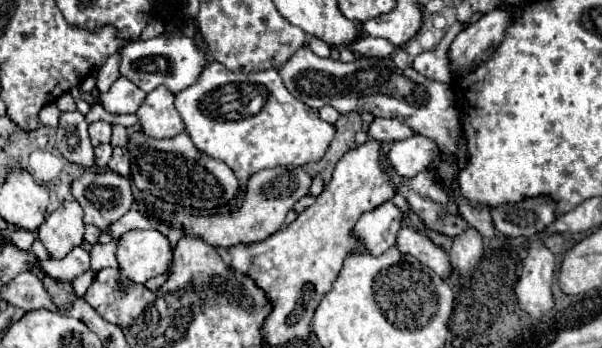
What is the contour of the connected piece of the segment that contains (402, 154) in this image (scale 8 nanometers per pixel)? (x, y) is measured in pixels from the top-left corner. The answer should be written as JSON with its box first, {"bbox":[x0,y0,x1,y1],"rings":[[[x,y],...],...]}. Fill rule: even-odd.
{"bbox":[388,133,438,179],"rings":[[[418,133],[410,139],[392,143],[392,147],[388,151],[388,159],[390,159],[392,167],[396,169],[396,173],[402,177],[408,177],[408,179],[418,175],[420,171],[428,169],[428,165],[432,163],[432,159],[436,155],[438,155],[436,143]]]}

